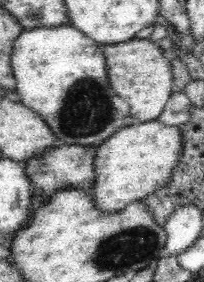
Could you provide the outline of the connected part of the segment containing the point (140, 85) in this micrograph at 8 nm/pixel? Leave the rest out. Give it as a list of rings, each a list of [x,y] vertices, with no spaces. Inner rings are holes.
[[[136,38],[125,43],[105,45],[102,50],[107,61],[110,87],[128,104],[130,116],[138,118],[142,123],[157,119],[175,89],[169,53],[164,52],[150,38]]]

